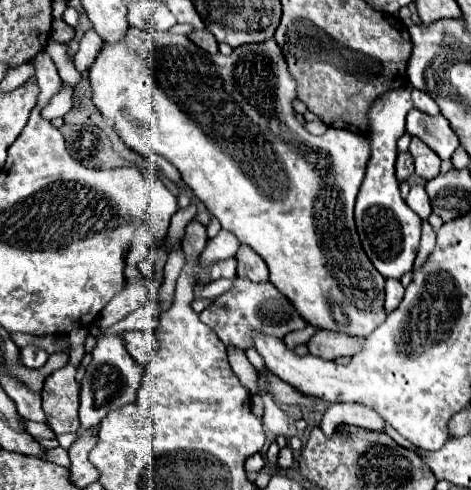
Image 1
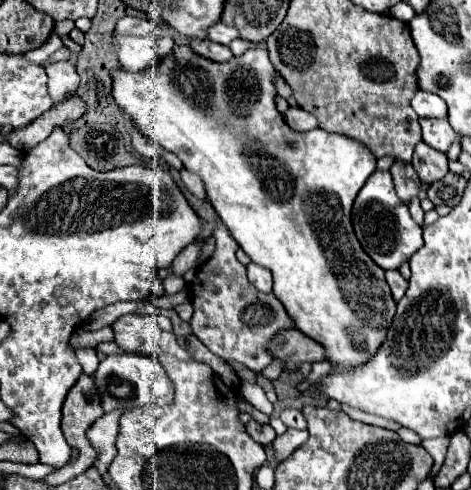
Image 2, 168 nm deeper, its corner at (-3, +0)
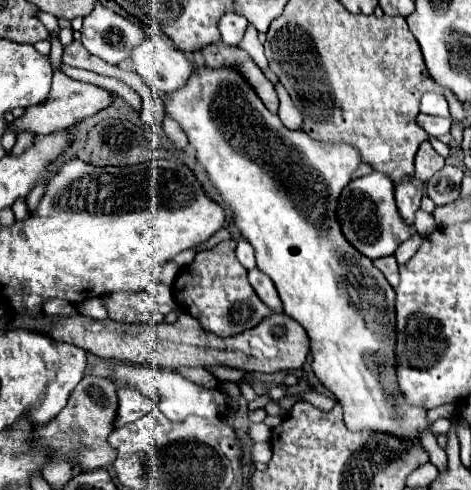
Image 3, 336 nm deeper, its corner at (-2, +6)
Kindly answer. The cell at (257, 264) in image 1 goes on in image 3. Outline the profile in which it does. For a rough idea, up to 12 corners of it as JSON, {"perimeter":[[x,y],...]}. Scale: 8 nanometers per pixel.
{"perimeter":[[249,270],[253,290],[273,312],[281,312],[275,284],[261,270]]}

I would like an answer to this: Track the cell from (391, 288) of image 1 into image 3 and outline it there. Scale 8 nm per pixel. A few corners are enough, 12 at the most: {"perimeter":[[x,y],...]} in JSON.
{"perimeter":[[395,256],[377,258],[375,266],[387,282],[399,286],[399,264]]}

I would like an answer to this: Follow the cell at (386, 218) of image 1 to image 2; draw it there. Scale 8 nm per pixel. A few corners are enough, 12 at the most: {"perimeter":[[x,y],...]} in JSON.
{"perimeter":[[376,170],[352,206],[364,252],[396,270],[422,228]]}

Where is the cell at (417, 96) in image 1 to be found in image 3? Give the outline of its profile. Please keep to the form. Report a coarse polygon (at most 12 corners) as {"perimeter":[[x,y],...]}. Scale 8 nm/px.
{"perimeter":[[439,92],[421,96],[421,112],[449,116],[447,100]]}

